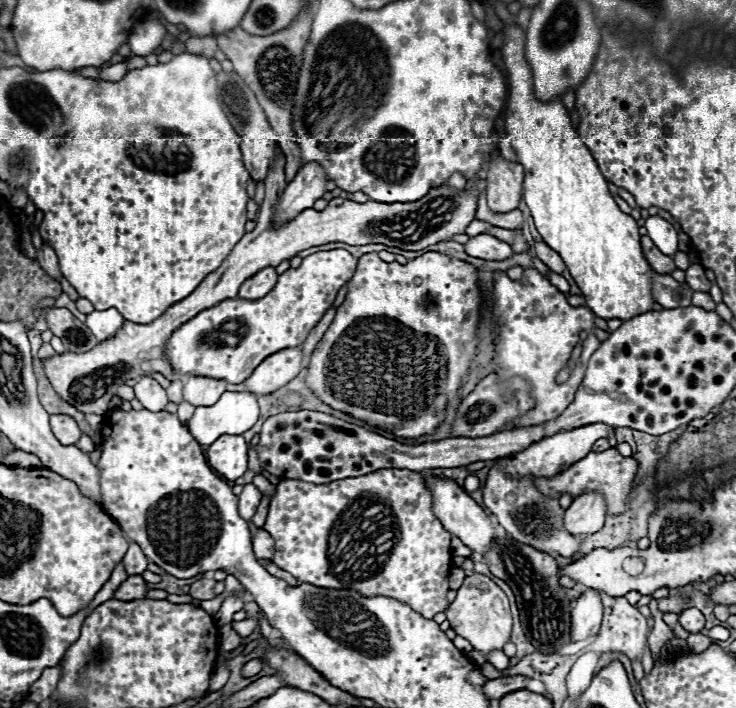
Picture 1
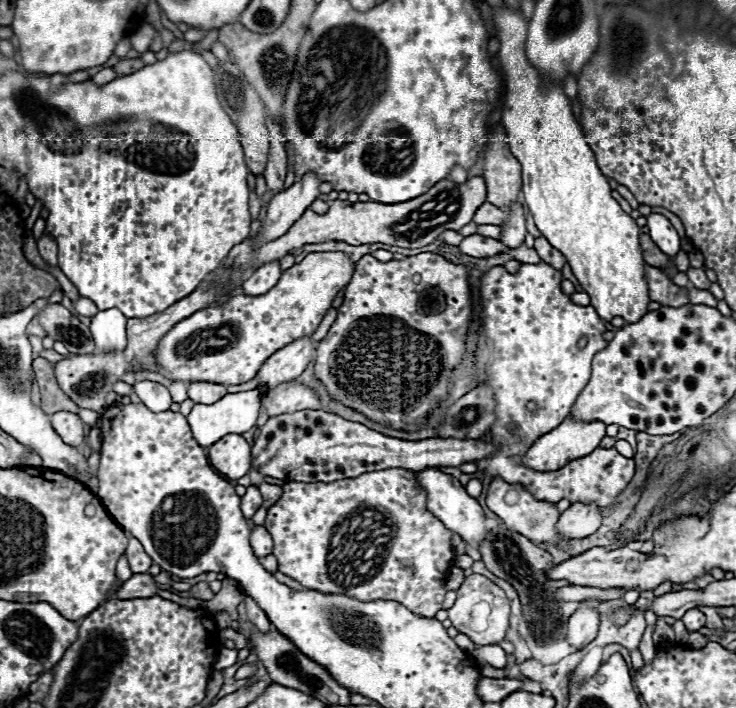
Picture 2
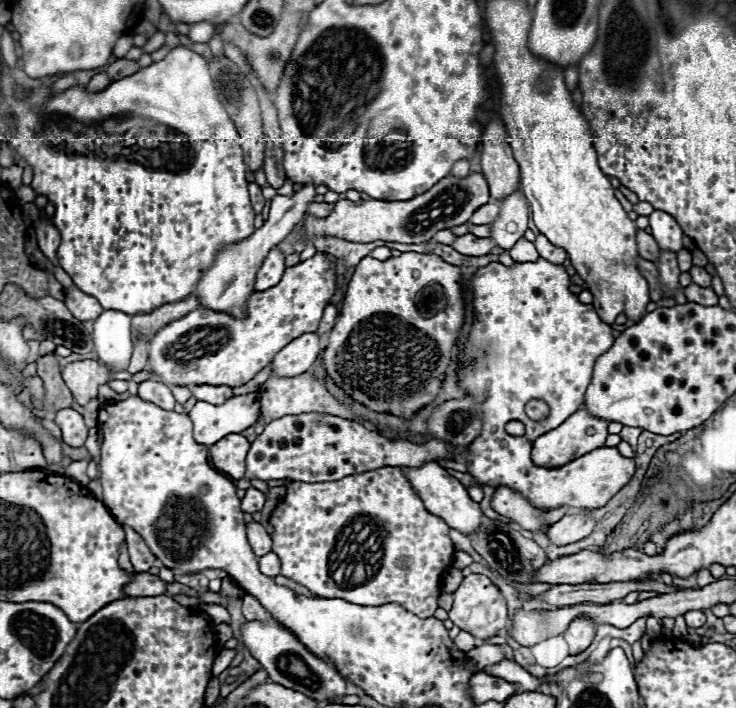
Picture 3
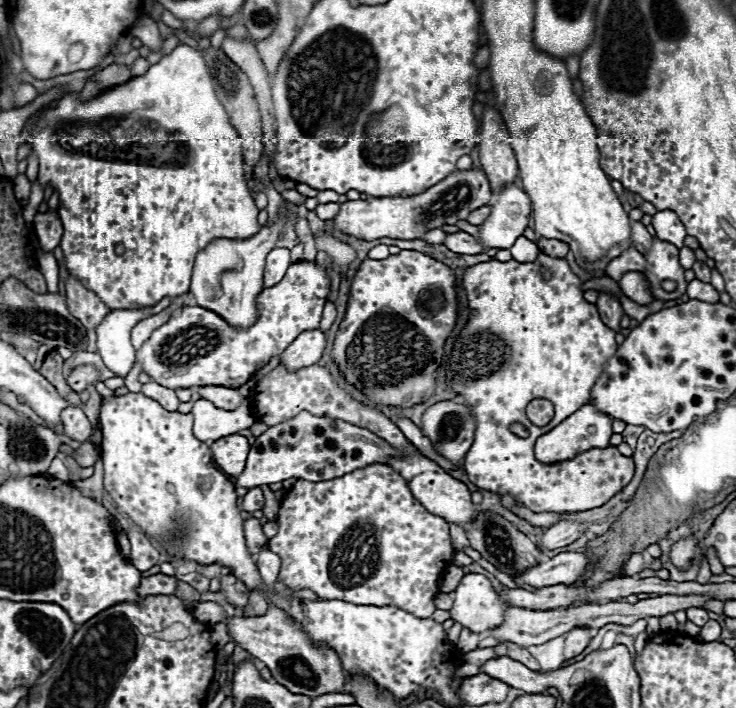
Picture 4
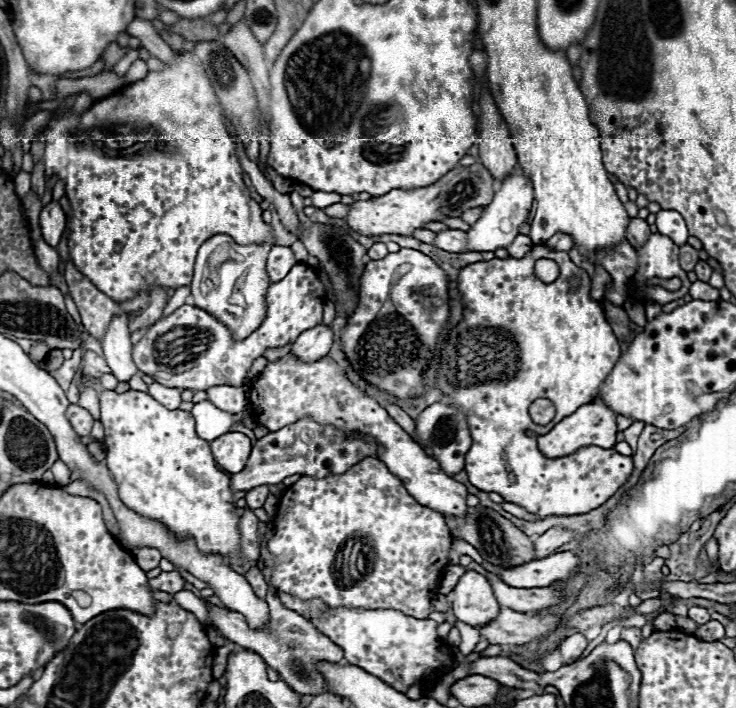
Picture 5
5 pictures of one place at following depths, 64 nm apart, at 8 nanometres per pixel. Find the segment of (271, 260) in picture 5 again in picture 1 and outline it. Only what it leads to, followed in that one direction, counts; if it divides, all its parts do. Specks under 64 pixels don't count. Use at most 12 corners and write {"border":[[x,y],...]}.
{"border":[[262,268],[240,286],[238,296],[258,300],[274,288],[276,268]]}

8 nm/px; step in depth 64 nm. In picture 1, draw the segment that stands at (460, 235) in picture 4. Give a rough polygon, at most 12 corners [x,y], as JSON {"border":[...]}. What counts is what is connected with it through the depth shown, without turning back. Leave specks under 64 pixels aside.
{"border":[[478,234],[464,244],[468,256],[504,260],[514,254],[506,242]]}

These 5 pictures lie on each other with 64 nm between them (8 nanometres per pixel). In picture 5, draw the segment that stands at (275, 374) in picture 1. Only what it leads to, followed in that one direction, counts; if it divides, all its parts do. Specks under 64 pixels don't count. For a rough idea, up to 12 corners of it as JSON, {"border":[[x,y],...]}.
{"border":[[326,324],[304,330],[292,346],[298,360],[326,356],[334,344]]}

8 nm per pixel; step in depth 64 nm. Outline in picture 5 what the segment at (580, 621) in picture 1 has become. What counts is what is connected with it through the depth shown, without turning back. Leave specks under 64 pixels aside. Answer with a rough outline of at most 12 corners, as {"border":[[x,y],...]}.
{"border":[[572,634],[560,644],[564,664],[572,664],[586,648],[582,634]]}

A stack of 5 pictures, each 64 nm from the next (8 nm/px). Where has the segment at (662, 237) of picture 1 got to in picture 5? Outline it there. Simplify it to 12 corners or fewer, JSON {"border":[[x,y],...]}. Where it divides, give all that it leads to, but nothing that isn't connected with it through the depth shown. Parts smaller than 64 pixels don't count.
{"border":[[660,210],[656,226],[678,246],[686,244],[688,230],[676,210]]}

